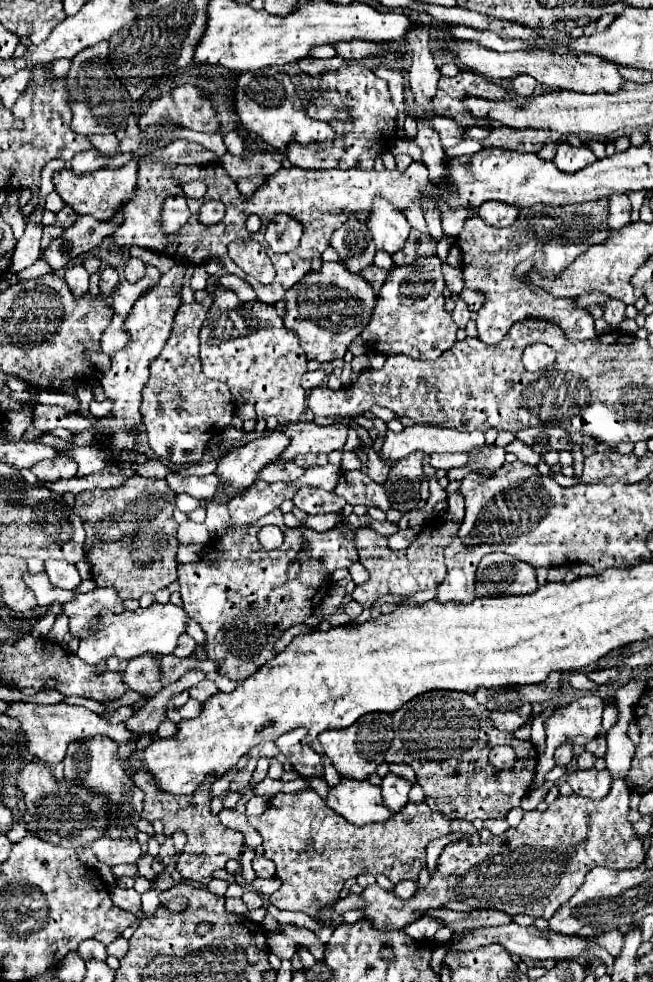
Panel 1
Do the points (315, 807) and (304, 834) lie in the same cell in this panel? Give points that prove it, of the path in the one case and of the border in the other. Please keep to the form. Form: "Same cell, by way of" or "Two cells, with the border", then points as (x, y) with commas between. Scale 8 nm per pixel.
Same cell, by way of (305, 827)

